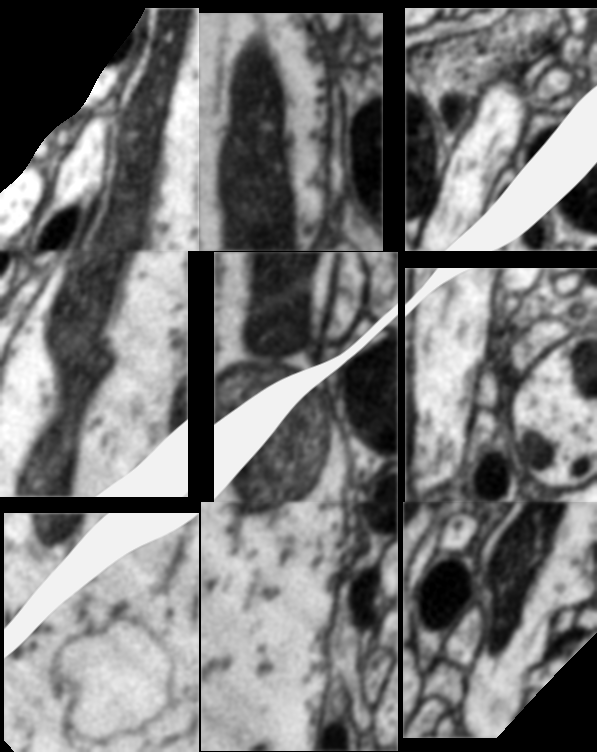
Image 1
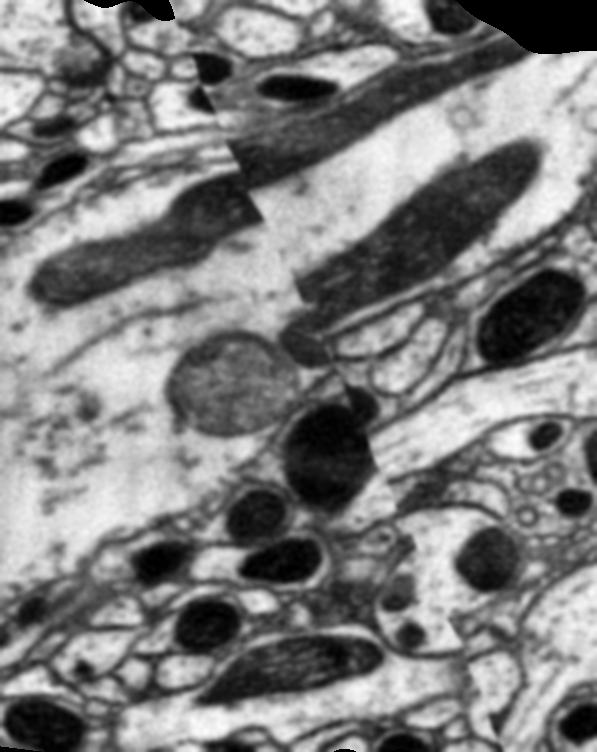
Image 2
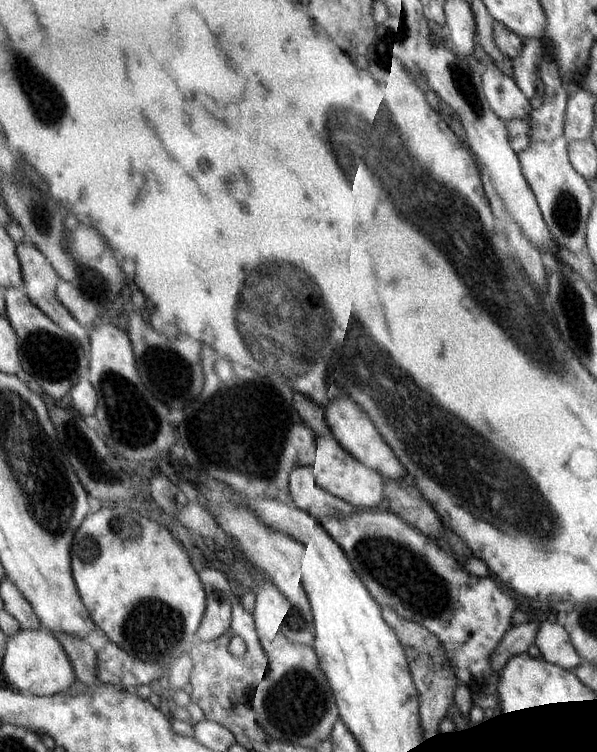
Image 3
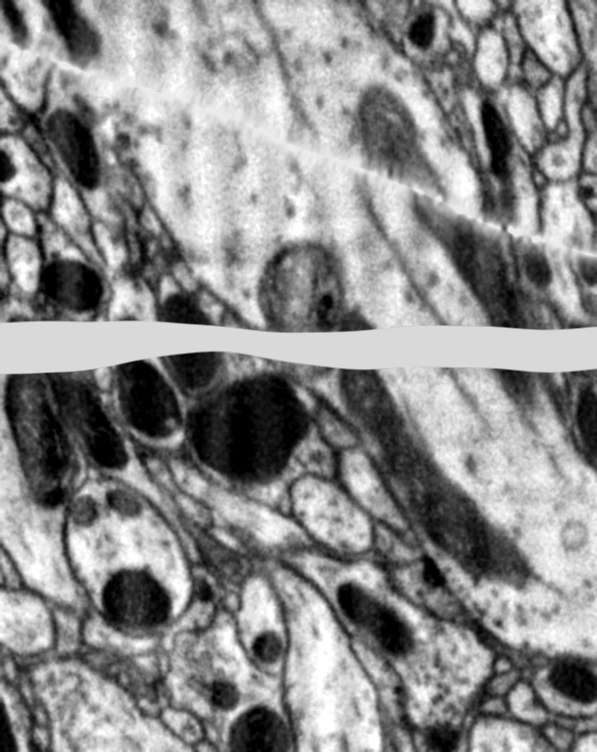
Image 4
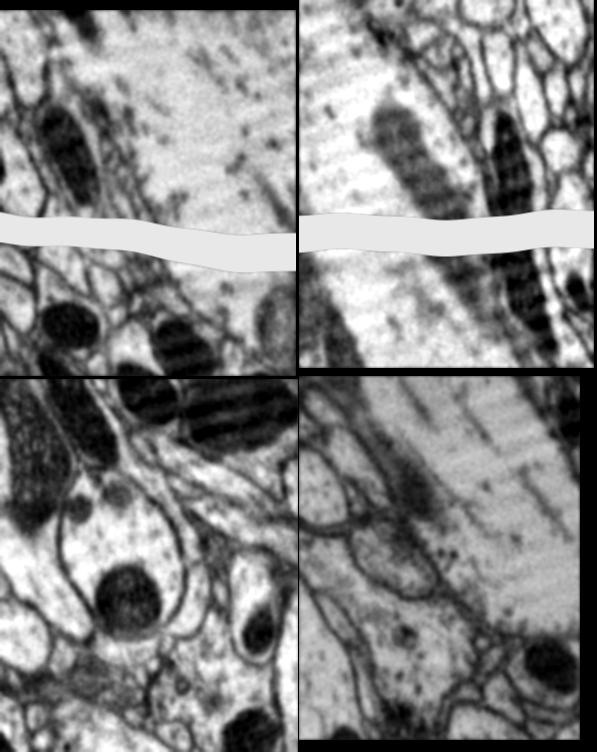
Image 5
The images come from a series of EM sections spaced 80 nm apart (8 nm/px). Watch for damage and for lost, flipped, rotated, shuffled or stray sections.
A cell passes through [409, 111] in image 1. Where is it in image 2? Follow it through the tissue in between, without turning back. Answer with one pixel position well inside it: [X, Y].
[530, 312]

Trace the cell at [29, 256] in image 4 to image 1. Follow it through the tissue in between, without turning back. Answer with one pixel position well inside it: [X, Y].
[458, 643]

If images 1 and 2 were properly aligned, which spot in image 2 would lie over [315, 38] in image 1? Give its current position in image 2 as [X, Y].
[590, 191]

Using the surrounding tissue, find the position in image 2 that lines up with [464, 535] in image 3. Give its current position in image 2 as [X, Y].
[501, 247]

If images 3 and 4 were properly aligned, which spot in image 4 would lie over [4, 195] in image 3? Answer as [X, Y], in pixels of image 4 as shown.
[44, 131]

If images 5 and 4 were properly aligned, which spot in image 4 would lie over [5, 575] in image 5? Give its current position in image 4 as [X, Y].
[16, 567]

